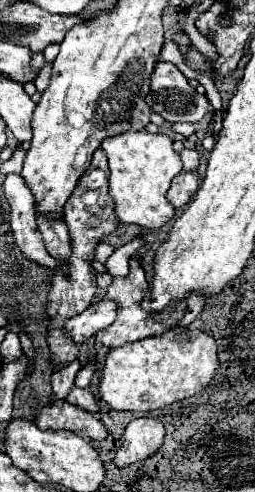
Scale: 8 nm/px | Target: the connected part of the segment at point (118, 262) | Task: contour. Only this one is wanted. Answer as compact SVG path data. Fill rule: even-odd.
M135 237L135 239L131 239L129 243L117 247L117 249L113 251L113 255L111 255L111 257L107 259L107 263L105 263L107 271L109 271L113 277L119 277L119 275L125 277L125 275L129 275L129 257L133 257L133 255L137 253L137 249L143 247L143 243L145 243L143 237Z

